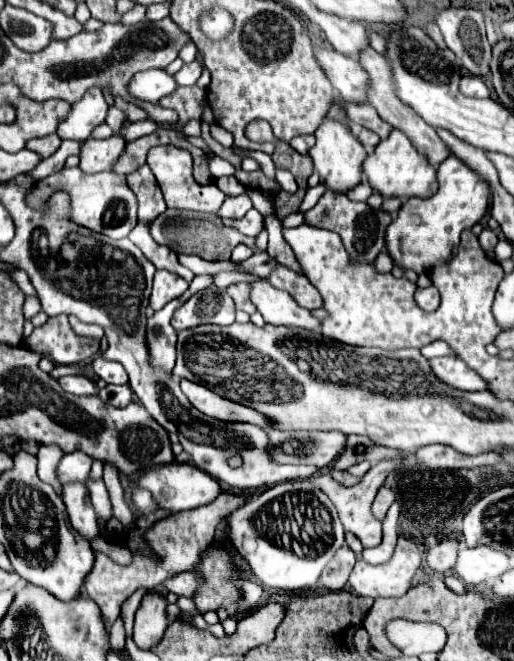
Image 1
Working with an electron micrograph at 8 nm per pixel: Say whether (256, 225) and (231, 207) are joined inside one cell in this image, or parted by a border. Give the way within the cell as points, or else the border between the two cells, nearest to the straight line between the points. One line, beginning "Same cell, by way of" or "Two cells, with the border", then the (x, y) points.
Two cells, with the border (229, 221), (231, 219), (239, 220), (240, 218), (243, 218), (251, 209), (254, 209)

